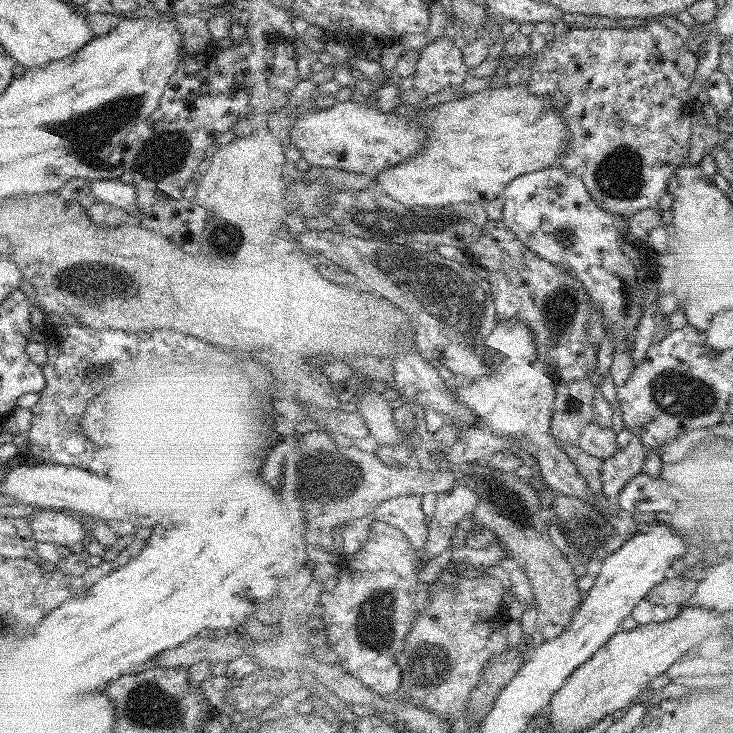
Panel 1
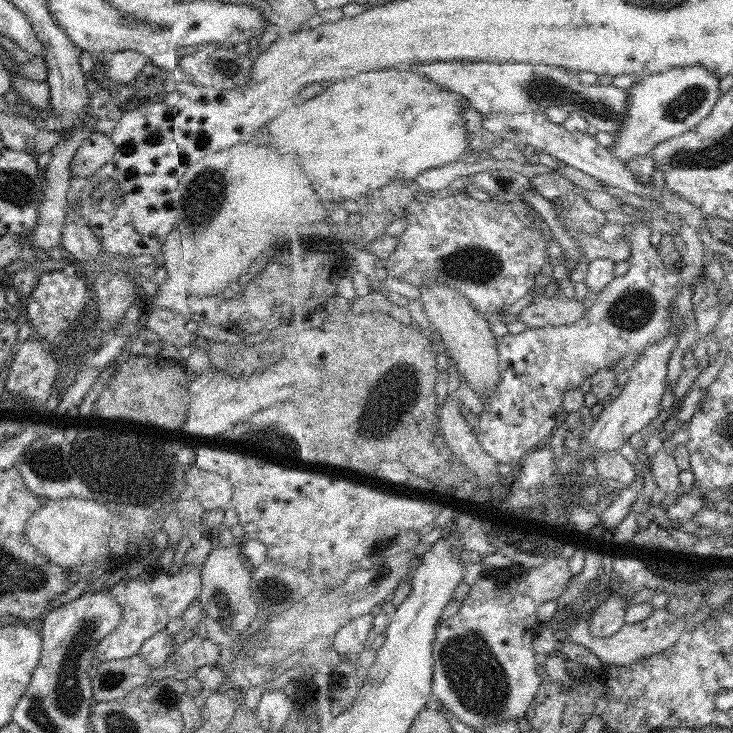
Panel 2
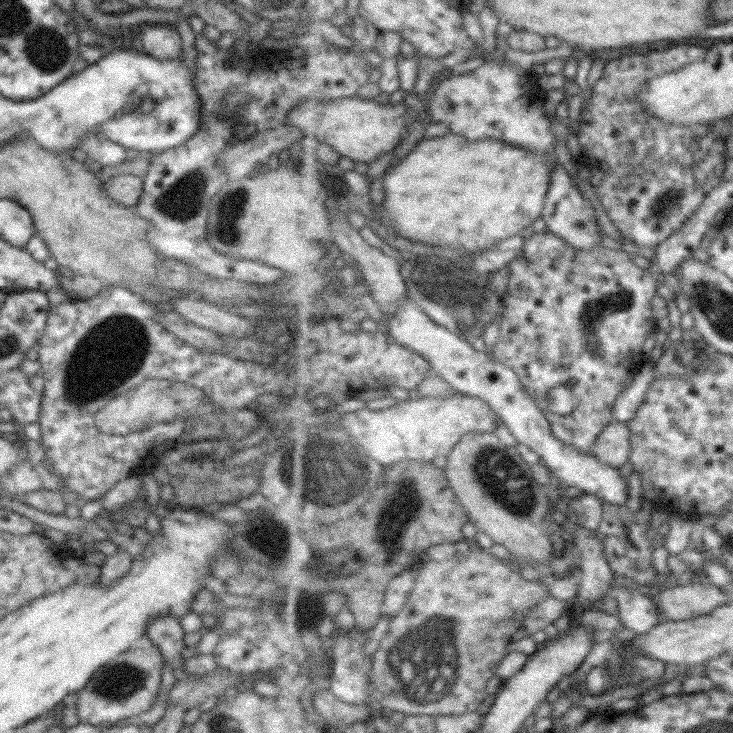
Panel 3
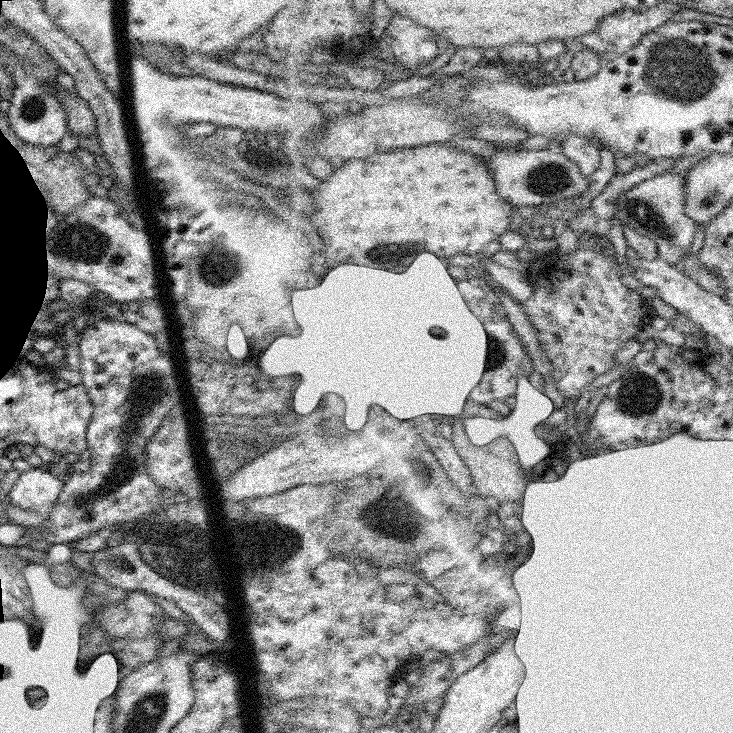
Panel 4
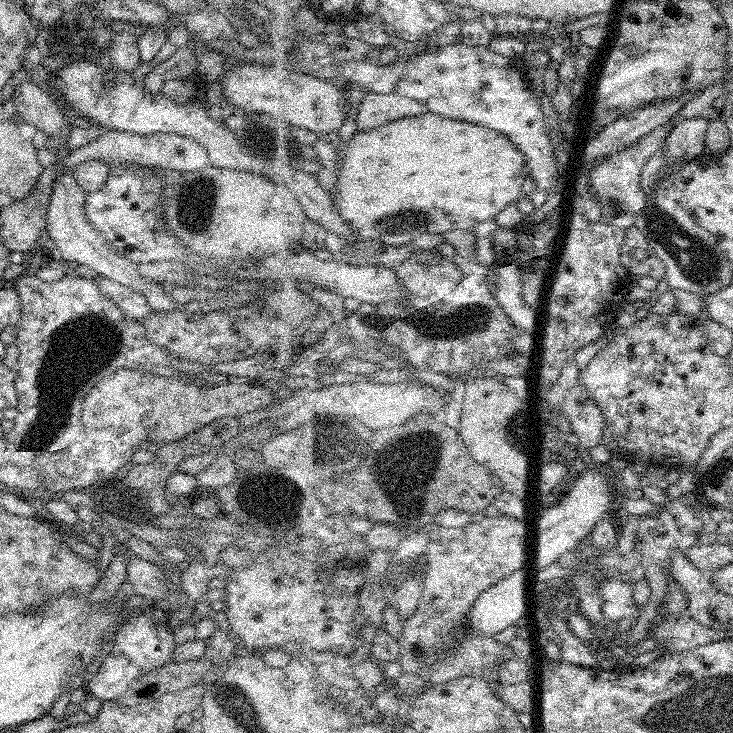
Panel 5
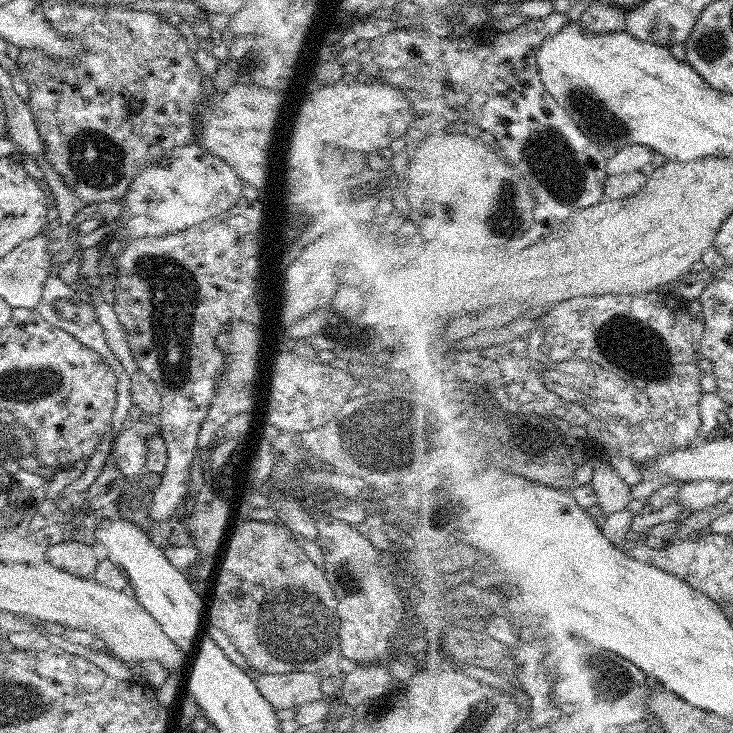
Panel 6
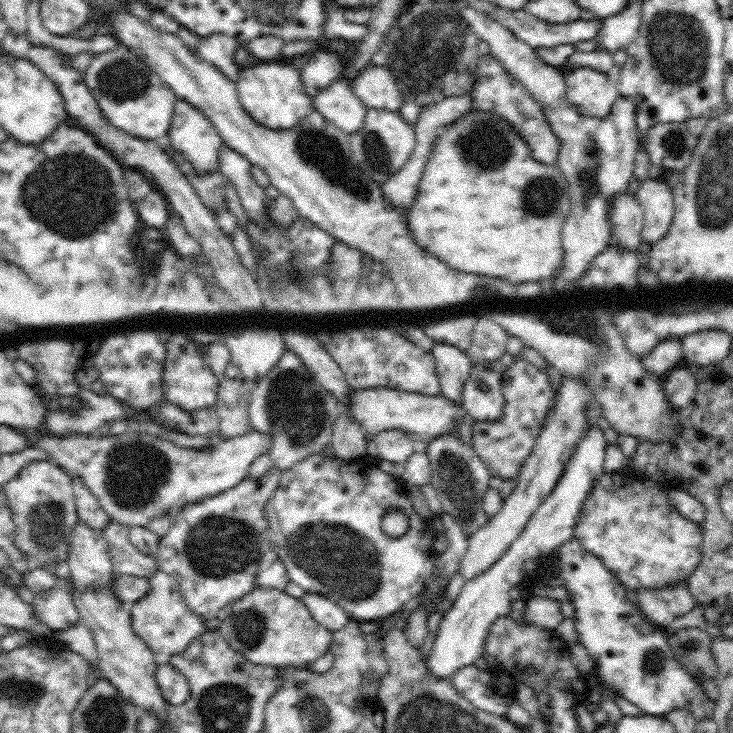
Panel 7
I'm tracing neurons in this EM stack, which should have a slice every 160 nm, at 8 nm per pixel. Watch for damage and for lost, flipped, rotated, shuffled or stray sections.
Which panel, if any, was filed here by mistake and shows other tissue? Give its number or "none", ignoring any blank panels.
7

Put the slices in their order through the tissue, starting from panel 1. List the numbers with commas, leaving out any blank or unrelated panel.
1, 6, 3, 5, 4, 2

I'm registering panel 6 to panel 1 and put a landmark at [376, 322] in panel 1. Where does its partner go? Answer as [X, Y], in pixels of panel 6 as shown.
[323, 278]

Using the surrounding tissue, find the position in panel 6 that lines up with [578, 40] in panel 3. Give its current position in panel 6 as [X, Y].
[199, 1]

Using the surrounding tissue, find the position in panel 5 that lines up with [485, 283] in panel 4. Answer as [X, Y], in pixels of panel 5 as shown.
[471, 258]

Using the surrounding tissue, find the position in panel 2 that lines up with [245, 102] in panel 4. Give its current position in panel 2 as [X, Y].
[237, 23]

